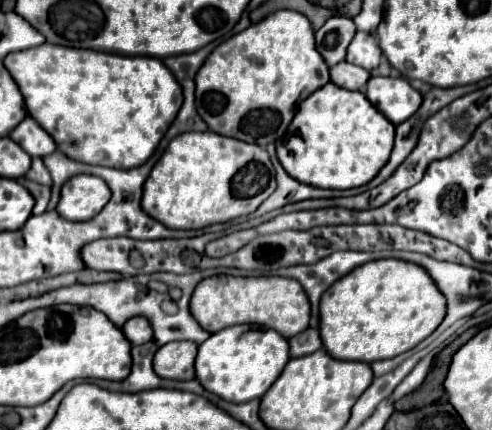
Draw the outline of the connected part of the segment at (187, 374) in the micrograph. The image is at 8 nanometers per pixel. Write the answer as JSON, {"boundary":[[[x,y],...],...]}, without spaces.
{"boundary":[[[174,341],[162,345],[154,355],[154,373],[162,379],[194,379],[194,359],[198,345],[190,341]]]}

